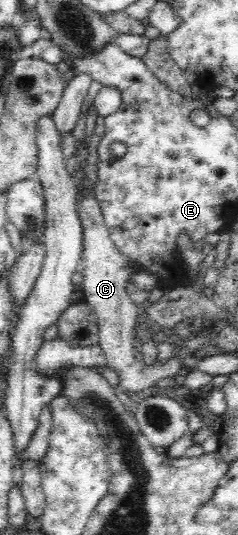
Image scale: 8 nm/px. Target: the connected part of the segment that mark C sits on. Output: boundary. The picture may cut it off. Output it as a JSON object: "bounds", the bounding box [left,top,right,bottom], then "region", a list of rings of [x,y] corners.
{"bounds":[77,180,181,391],"region":[[[86,180],[88,193],[86,198],[77,203],[77,211],[82,223],[83,249],[80,259],[80,273],[82,274],[81,289],[84,293],[83,302],[93,308],[97,314],[99,324],[99,344],[105,350],[107,366],[112,367],[120,375],[119,389],[142,391],[155,386],[160,380],[172,378],[179,369],[181,360],[169,358],[166,362],[157,362],[151,365],[135,358],[137,348],[134,346],[134,327],[141,308],[133,303],[127,293],[127,283],[138,273],[137,266],[115,245],[104,223],[105,219],[96,202],[95,195],[90,196],[89,182]]]}

